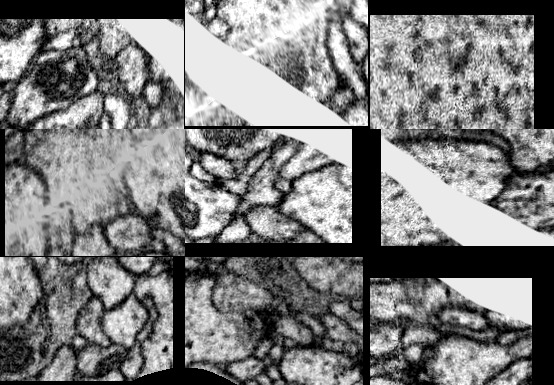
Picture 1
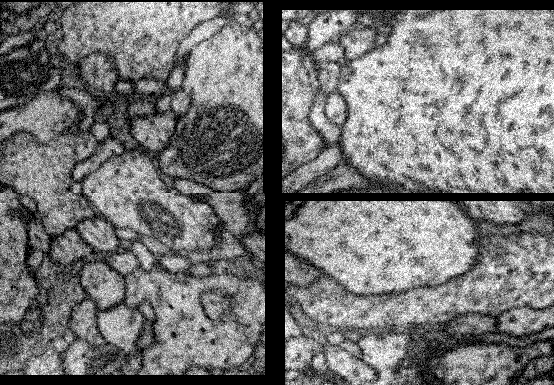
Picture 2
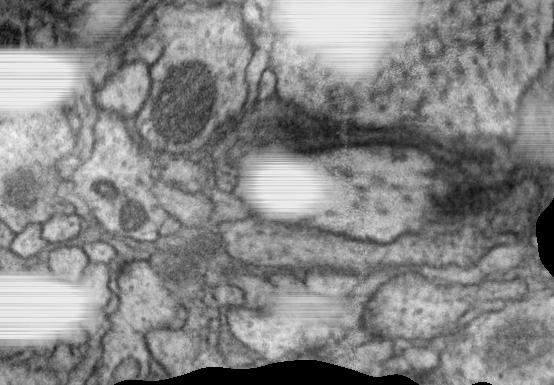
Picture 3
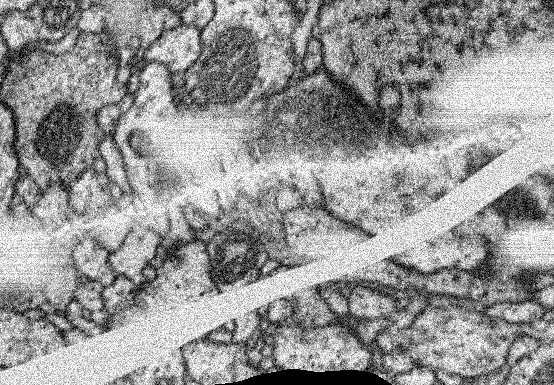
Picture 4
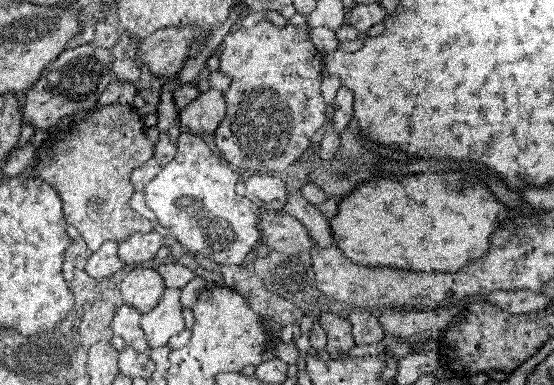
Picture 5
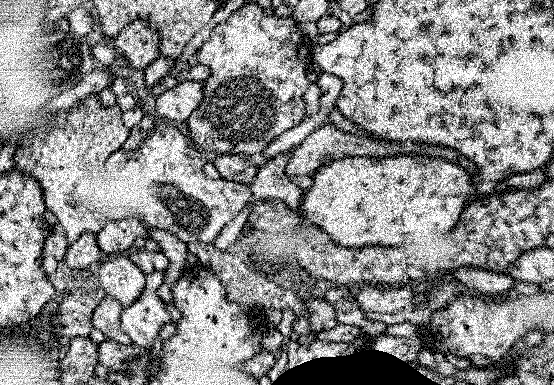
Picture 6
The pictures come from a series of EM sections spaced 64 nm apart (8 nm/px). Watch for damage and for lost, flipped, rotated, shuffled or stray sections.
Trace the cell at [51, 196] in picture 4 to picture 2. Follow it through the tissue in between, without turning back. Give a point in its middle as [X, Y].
[65, 250]

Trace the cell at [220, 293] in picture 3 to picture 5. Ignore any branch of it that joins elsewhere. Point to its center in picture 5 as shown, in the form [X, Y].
[317, 336]

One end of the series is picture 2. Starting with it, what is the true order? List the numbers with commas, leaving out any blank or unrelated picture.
2, 1, 6, 5, 3, 4

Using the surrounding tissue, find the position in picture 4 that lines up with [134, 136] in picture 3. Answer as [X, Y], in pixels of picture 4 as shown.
[177, 89]

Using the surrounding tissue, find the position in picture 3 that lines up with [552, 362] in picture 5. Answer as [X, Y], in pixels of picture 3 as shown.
[471, 329]

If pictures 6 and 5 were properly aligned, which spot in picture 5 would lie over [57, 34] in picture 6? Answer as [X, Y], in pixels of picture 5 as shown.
[75, 52]

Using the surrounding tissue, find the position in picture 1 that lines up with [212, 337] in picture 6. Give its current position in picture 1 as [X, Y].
[193, 333]

